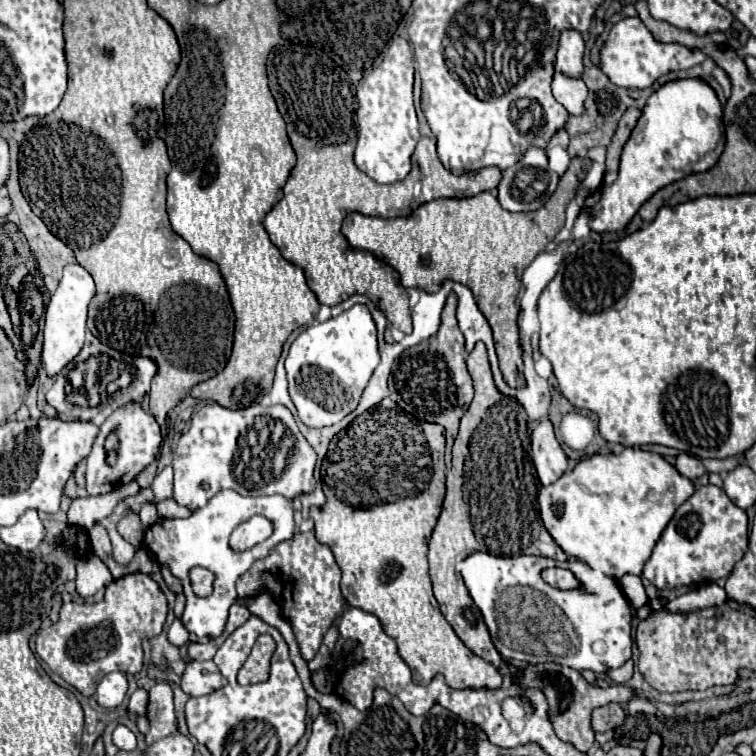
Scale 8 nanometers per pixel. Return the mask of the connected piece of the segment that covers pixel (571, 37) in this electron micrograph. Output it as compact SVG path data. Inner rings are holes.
M562 30L560 40L558 40L558 52L556 52L554 68L558 72L564 72L566 76L580 78L582 54L584 54L582 36L576 30Z

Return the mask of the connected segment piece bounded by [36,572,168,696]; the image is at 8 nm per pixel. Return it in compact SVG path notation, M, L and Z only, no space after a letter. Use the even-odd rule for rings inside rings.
M132 572L126 574L118 580L112 580L106 586L106 594L98 602L64 602L60 606L60 618L52 626L40 630L36 634L36 652L38 656L56 672L60 674L68 684L72 684L78 692L84 696L92 696L100 684L100 680L112 672L120 670L126 674L138 674L144 668L144 650L142 650L142 640L158 636L164 628L168 614L168 600L158 586L158 582L150 574L142 572Z

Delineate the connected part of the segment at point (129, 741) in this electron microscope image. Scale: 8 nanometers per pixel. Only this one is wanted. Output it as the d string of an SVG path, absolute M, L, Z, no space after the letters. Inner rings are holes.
M118 724L118 728L114 730L114 744L120 748L120 750L134 750L136 748L136 736L134 732L124 726L124 724Z

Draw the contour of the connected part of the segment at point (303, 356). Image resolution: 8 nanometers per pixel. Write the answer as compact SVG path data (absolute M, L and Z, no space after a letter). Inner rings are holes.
M354 304L326 322L314 322L292 342L286 358L290 398L298 410L298 418L312 428L338 424L360 404L378 362L376 324L366 304Z

